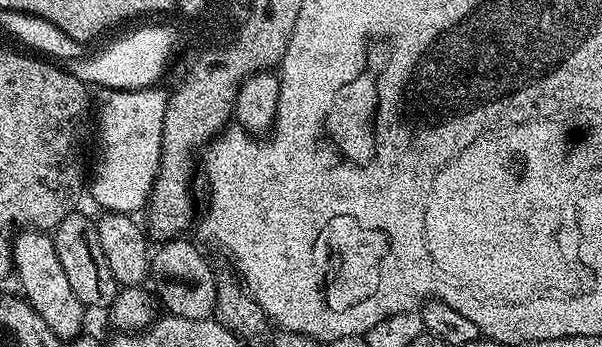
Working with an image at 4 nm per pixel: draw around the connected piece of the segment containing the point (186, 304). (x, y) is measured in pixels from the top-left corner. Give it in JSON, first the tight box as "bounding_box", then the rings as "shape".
{"bounding_box":[150,237,217,318],"shape":[[[183,237],[173,238],[155,247],[150,258],[150,278],[156,281],[155,297],[173,318],[211,318],[216,313],[217,275],[212,275],[212,266],[204,259],[203,252],[194,243],[184,241]]]}

